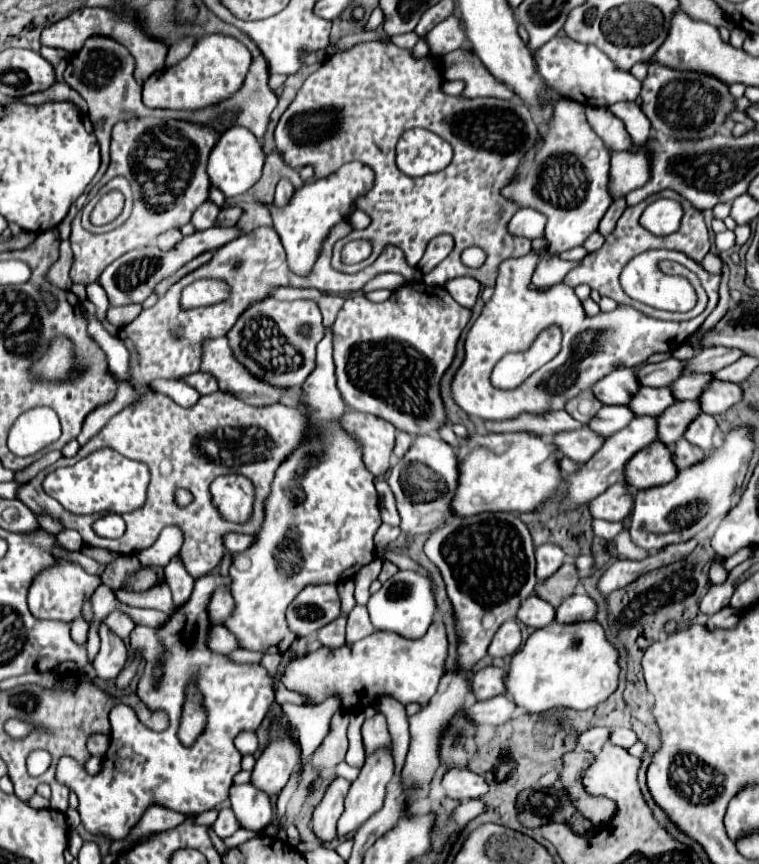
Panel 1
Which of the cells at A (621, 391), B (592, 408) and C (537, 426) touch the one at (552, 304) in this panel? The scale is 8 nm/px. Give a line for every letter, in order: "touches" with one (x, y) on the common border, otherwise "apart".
A: touches (612, 372)
B: touches (575, 395)
C: touches (521, 415)

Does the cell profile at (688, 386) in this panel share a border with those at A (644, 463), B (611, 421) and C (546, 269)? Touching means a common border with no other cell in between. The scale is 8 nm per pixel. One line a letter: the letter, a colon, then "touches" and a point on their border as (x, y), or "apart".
A: apart
B: apart
C: apart

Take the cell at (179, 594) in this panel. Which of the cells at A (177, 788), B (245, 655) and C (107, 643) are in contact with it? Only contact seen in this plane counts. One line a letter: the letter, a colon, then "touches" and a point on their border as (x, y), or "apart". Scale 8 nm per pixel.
A: touches (190, 594)
B: apart
C: apart

